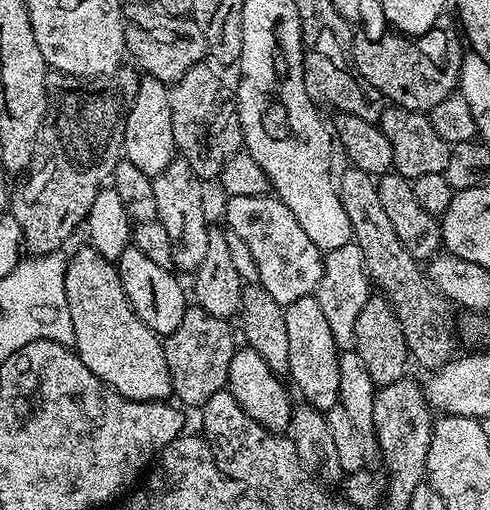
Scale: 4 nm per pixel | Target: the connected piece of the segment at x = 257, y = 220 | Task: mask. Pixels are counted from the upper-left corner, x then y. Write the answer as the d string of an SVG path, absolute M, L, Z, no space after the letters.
M274 194L257 197L230 196L227 203L227 227L232 235L241 237L253 257L253 265L257 265L259 274L258 286L273 297L280 305L297 301L306 295L314 295L319 285L319 272L324 252L309 241L305 229L297 222L297 217L289 213L289 205L285 205Z

